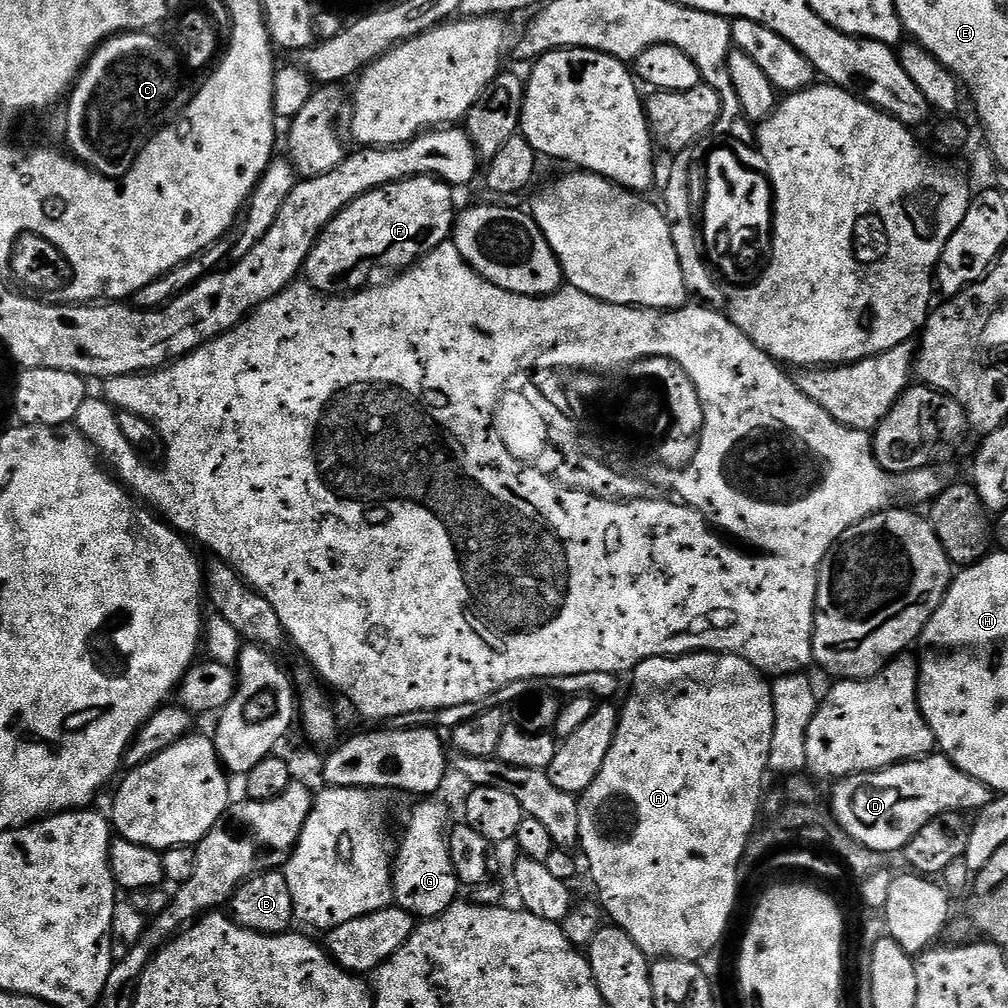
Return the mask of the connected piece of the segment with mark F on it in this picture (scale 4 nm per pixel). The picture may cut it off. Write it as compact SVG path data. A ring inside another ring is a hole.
M411 176L408 180L387 184L385 188L375 188L373 192L367 192L365 196L350 202L325 226L304 260L302 272L307 283L329 296L347 296L361 291L371 281L368 279L375 268L411 268L417 260L421 260L428 252L433 252L451 237L458 215L452 192L453 185L445 180L437 180L434 176Z

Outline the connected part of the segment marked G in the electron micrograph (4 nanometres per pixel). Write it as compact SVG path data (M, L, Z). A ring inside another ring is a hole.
M424 798L412 808L408 821L404 824L404 833L398 836L398 847L395 853L394 867L392 870L392 886L395 896L394 904L397 908L405 908L417 918L431 918L440 916L452 904L457 903L456 891L462 888L460 879L456 876L454 862L450 858L450 846L448 845L448 808L439 804L436 798Z

